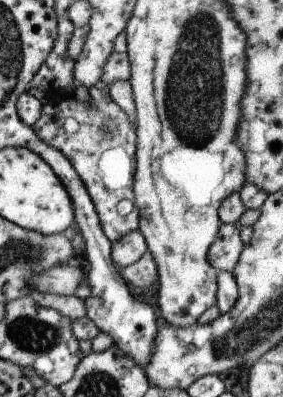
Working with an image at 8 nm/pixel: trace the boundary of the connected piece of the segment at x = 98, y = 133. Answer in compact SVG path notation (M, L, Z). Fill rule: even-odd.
M100 80L93 87L87 89L87 91L89 92L90 104L86 101L72 98L50 100L47 104L43 105L40 118L31 127L38 135L38 138L41 138L52 148L59 150L70 161L94 203L102 230L113 243L122 234L139 228L139 210L136 205L128 214L120 214L118 212L118 204L122 200L130 200L130 202L135 200L133 182L137 163L137 123L131 121L127 112L118 103L114 102L109 93L109 86L105 82Z

